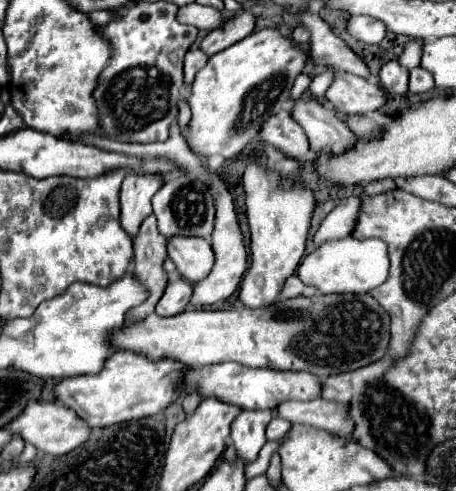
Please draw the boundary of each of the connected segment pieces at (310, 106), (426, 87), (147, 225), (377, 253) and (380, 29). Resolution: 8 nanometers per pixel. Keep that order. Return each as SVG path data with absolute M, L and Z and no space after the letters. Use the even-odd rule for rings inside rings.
M313 96L293 100L293 120L305 130L313 152L341 152L355 144L355 134L337 118L337 112Z
M415 68L409 72L409 92L413 94L421 94L421 92L429 92L433 90L433 76L425 70L425 68Z
M147 216L139 232L133 238L135 244L135 278L147 288L149 296L143 304L131 308L125 316L125 324L133 324L155 310L155 304L163 296L167 286L167 272L163 270L163 262L167 258L167 238L157 230L155 216Z
M353 236L323 242L317 250L307 254L297 268L299 278L305 284L315 286L321 294L365 294L383 284L387 280L387 272L387 244L379 238L355 240Z
M351 16L347 30L353 38L365 44L379 44L387 34L387 26L371 16Z

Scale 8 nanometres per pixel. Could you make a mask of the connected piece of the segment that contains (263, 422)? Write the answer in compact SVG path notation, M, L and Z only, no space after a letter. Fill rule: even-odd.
M243 410L231 424L231 440L245 462L253 462L267 442L265 428L271 422L271 410Z

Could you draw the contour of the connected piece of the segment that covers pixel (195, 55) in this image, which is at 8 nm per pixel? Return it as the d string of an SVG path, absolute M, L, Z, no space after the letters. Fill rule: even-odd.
M191 48L187 54L185 54L185 84L193 82L195 74L207 64L209 56L201 52L201 48Z

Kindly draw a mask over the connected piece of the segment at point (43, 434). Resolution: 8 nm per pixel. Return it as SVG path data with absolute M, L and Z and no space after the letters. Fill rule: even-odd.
M31 400L31 404L27 404L27 408L19 416L15 416L15 420L11 420L5 428L11 434L21 436L27 444L33 444L37 450L45 454L53 454L53 456L61 456L61 454L75 450L91 434L87 424L79 420L73 410L63 408L57 402L43 402L43 400Z

